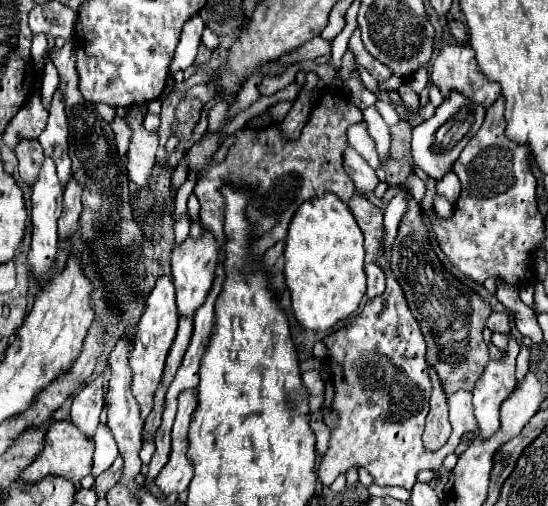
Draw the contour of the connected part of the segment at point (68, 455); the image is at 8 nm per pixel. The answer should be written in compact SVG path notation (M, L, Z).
M53 422L45 434L41 454L35 456L35 460L19 474L17 482L29 486L35 484L37 480L43 480L49 474L59 474L75 482L75 486L79 488L79 480L91 472L91 458L93 458L93 442L87 440L87 436L83 436L71 422Z

